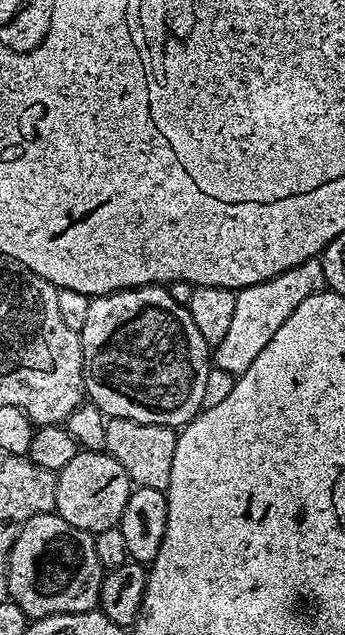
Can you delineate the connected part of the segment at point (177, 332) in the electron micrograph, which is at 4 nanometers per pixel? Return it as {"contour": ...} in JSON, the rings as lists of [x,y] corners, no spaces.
{"contour":[[[144,284],[141,288],[124,288],[106,296],[92,297],[87,306],[87,319],[85,319],[80,334],[81,349],[83,350],[85,394],[106,417],[127,418],[135,422],[147,422],[148,424],[158,424],[159,426],[180,430],[197,416],[197,413],[201,411],[206,403],[205,391],[209,388],[209,368],[211,372],[211,347],[207,341],[203,340],[203,335],[199,334],[199,329],[192,322],[191,314],[188,312],[186,305],[175,302],[175,298],[171,298],[168,287],[159,284]]]}

